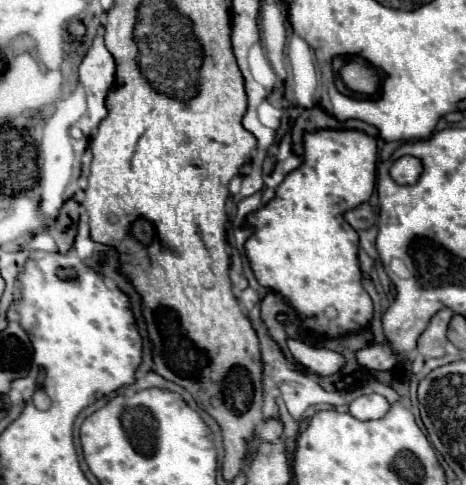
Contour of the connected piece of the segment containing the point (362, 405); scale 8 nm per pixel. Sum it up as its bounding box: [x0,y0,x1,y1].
[348,394,390,420]

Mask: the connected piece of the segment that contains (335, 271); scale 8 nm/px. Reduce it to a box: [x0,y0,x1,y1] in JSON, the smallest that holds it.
[246,130,378,340]

